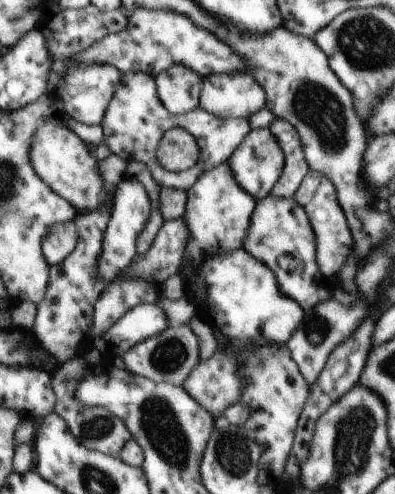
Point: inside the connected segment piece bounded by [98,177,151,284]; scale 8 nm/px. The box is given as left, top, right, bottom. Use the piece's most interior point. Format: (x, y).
(132, 205)

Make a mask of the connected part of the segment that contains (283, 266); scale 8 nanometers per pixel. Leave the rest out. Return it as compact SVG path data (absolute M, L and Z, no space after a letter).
M270 194L257 200L247 240L242 248L263 262L276 276L280 290L297 303L305 312L316 305L332 299L333 289L319 272L316 258L316 235L306 211L292 199L283 199Z

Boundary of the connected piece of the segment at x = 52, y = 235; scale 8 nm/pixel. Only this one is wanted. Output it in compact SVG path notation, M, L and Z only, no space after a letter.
M76 220L56 223L43 241L43 254L50 265L60 264L75 248L78 242Z

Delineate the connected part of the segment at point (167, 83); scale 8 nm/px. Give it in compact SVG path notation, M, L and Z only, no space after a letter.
M180 63L155 76L159 98L176 117L187 116L199 106L203 79L191 68Z

